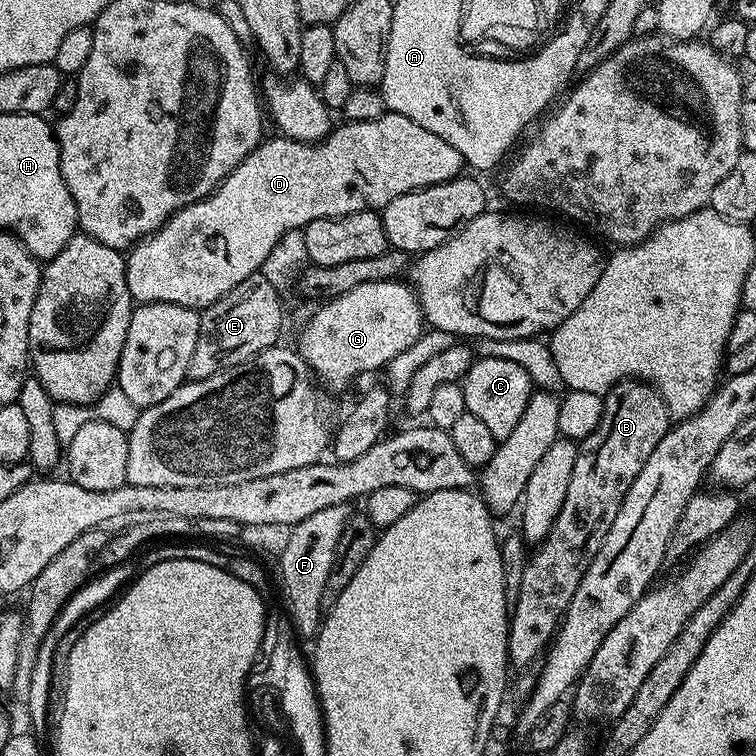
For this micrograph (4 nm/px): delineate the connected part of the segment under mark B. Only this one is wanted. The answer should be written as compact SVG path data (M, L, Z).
M620 380L608 392L603 393L604 409L601 421L592 433L578 444L578 458L574 462L574 474L570 474L570 486L566 486L566 502L558 510L548 538L541 540L532 560L524 564L524 573L520 576L520 589L514 592L514 607L508 622L508 658L513 669L524 668L531 660L536 661L552 643L564 612L570 606L570 598L574 598L574 590L578 590L578 582L582 582L582 574L590 566L596 552L602 546L614 518L618 518L618 510L634 482L646 466L646 458L654 454L654 446L662 442L669 430L670 417L668 407L662 397L651 384L643 380Z

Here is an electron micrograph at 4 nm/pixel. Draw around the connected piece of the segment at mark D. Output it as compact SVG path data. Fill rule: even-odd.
M385 111L382 116L374 121L350 121L340 122L340 125L333 127L323 140L315 142L305 142L303 140L289 140L283 134L276 134L273 140L265 139L251 154L240 163L225 180L217 186L216 191L206 197L205 200L194 202L182 210L178 210L168 219L158 231L153 232L151 236L146 236L142 240L136 241L132 245L126 256L124 266L124 277L128 283L128 289L136 304L149 304L150 302L174 302L178 306L190 306L197 310L209 308L214 302L218 302L234 286L238 286L246 278L257 275L260 267L270 254L271 248L275 245L284 232L303 230L310 222L318 218L330 218L331 216L345 216L355 212L366 212L369 210L383 210L394 198L398 198L407 192L415 192L417 188L429 188L435 184L441 184L447 180L454 180L465 171L464 156L446 142L446 138L438 138L438 134L430 134L430 130L422 130L418 122L410 122L397 112Z

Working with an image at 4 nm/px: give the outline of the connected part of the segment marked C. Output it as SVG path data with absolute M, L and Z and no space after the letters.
M484 354L482 358L473 359L466 375L462 377L462 387L466 398L466 411L474 414L494 434L496 441L510 438L514 426L526 408L526 402L532 397L534 385L530 374L518 366L518 362L510 362L506 358L494 358Z

